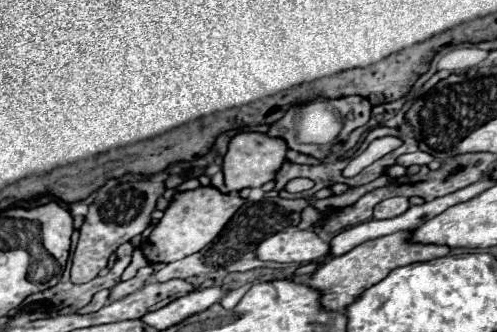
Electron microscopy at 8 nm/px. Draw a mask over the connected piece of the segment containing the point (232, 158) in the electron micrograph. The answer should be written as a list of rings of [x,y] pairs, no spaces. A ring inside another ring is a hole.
[[[241,132],[235,134],[229,142],[229,150],[223,158],[223,174],[225,174],[225,184],[229,190],[243,190],[243,188],[257,188],[267,182],[271,182],[285,162],[285,152],[287,144],[281,138],[269,138],[265,134],[257,132]]]

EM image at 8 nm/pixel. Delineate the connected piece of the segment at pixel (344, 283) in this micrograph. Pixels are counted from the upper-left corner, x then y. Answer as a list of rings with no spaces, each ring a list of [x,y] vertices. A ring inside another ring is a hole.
[[[403,230],[397,234],[389,234],[389,236],[381,236],[375,238],[373,242],[363,242],[361,246],[355,246],[353,250],[349,250],[347,254],[335,256],[333,260],[329,260],[327,264],[323,264],[311,278],[309,286],[317,288],[323,296],[323,308],[325,310],[337,310],[337,312],[345,312],[369,286],[375,286],[377,282],[381,282],[391,270],[413,264],[413,262],[427,262],[427,260],[435,260],[441,256],[447,256],[451,252],[449,246],[439,246],[439,244],[419,244],[411,240],[413,230]]]

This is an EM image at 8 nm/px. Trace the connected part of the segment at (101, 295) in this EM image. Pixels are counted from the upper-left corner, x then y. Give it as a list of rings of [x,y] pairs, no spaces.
[[[104,289],[101,290],[99,292],[97,292],[91,302],[83,307],[82,309],[80,309],[78,311],[79,314],[90,314],[90,313],[94,313],[97,312],[98,310],[100,310],[103,306],[109,304],[109,289]]]

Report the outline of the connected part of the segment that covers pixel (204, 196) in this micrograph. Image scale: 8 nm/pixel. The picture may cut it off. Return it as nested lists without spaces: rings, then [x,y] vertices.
[[[197,188],[189,192],[175,194],[173,202],[165,210],[163,218],[159,220],[157,228],[151,232],[149,240],[143,244],[143,254],[149,262],[175,262],[181,258],[187,258],[207,244],[211,244],[217,234],[225,228],[225,224],[231,220],[231,216],[241,208],[245,200],[239,194],[221,194],[217,188]]]

